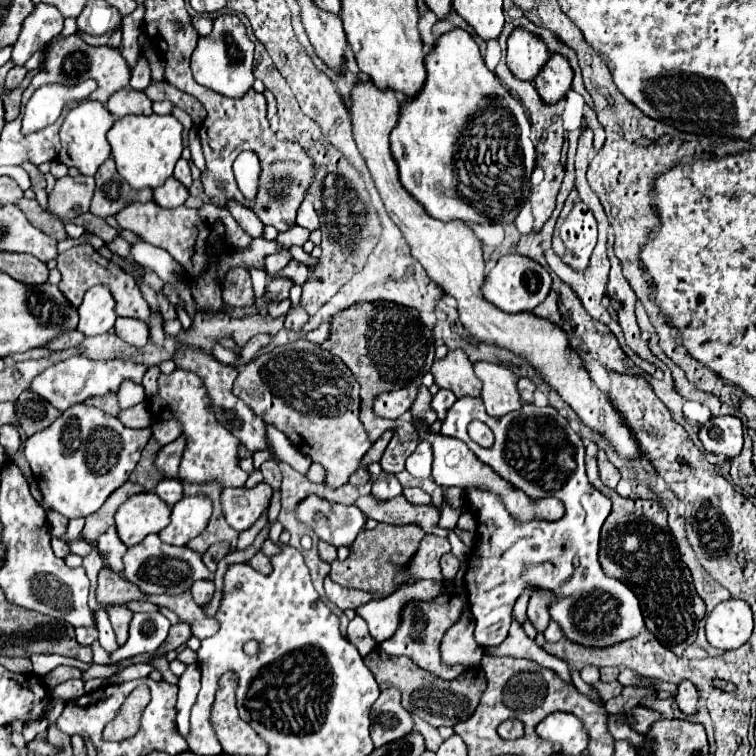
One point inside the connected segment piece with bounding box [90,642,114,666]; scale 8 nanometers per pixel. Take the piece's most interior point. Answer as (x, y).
(101, 656)

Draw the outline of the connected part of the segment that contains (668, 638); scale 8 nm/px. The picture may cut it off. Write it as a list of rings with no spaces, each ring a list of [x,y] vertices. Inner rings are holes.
[[[596,458],[588,460],[586,474],[590,482],[612,500],[612,512],[602,526],[600,538],[600,564],[604,572],[624,582],[636,594],[646,628],[662,646],[670,648],[676,656],[682,656],[682,652],[696,640],[698,624],[704,618],[706,606],[694,590],[688,566],[680,560],[678,546],[666,524],[666,510],[658,500],[622,498],[614,490],[602,486],[596,470]]]

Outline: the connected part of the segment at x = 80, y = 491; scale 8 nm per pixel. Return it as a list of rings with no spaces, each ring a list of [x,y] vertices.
[[[86,404],[68,408],[52,426],[26,440],[26,460],[42,490],[40,506],[66,518],[94,514],[128,480],[150,438],[150,426],[132,430],[98,408]]]

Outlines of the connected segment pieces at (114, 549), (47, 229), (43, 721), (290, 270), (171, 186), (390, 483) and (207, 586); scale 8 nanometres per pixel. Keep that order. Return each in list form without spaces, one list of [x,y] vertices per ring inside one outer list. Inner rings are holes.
[[[108,528],[100,538],[98,538],[98,548],[100,552],[106,556],[106,562],[108,566],[114,570],[114,572],[122,572],[122,556],[126,552],[126,546],[120,542],[118,534],[116,534],[116,528]]]
[[[20,198],[16,202],[16,206],[26,214],[26,218],[30,220],[32,226],[36,226],[38,230],[42,230],[44,234],[56,238],[56,240],[66,240],[66,232],[64,232],[64,224],[54,218],[52,214],[44,212],[36,200],[26,200],[26,198]]]
[[[42,717],[37,721],[24,725],[22,732],[23,736],[26,739],[33,740],[36,737],[36,735],[45,732],[47,728],[48,728],[48,721],[45,717]]]
[[[292,260],[290,264],[287,264],[283,270],[281,270],[277,277],[287,277],[291,279],[295,285],[302,286],[306,280],[308,280],[308,268],[296,260]]]
[[[168,178],[160,188],[154,190],[154,202],[162,208],[178,208],[186,202],[186,198],[188,190],[176,178]]]
[[[380,474],[378,478],[372,480],[372,494],[378,500],[392,500],[402,494],[402,486],[392,474]]]
[[[198,580],[198,582],[194,582],[194,586],[190,588],[190,592],[192,592],[192,598],[194,598],[194,602],[198,604],[198,606],[206,606],[210,600],[212,600],[212,596],[214,596],[214,582],[208,582],[208,580]]]

